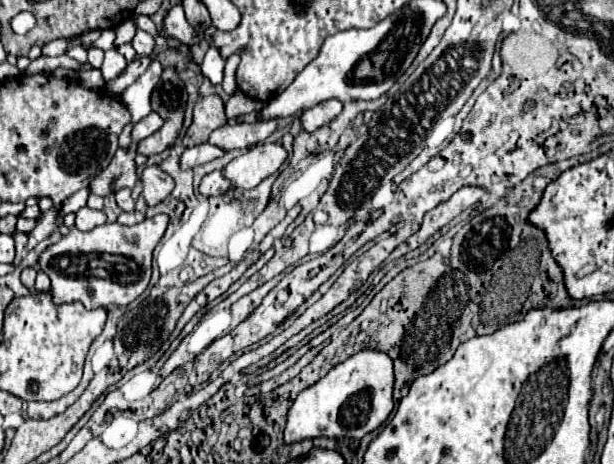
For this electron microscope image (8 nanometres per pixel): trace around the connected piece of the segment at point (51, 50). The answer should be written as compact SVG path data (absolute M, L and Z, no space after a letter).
M59 38L59 42L49 42L43 46L43 56L61 56L69 46L77 46L79 38Z

